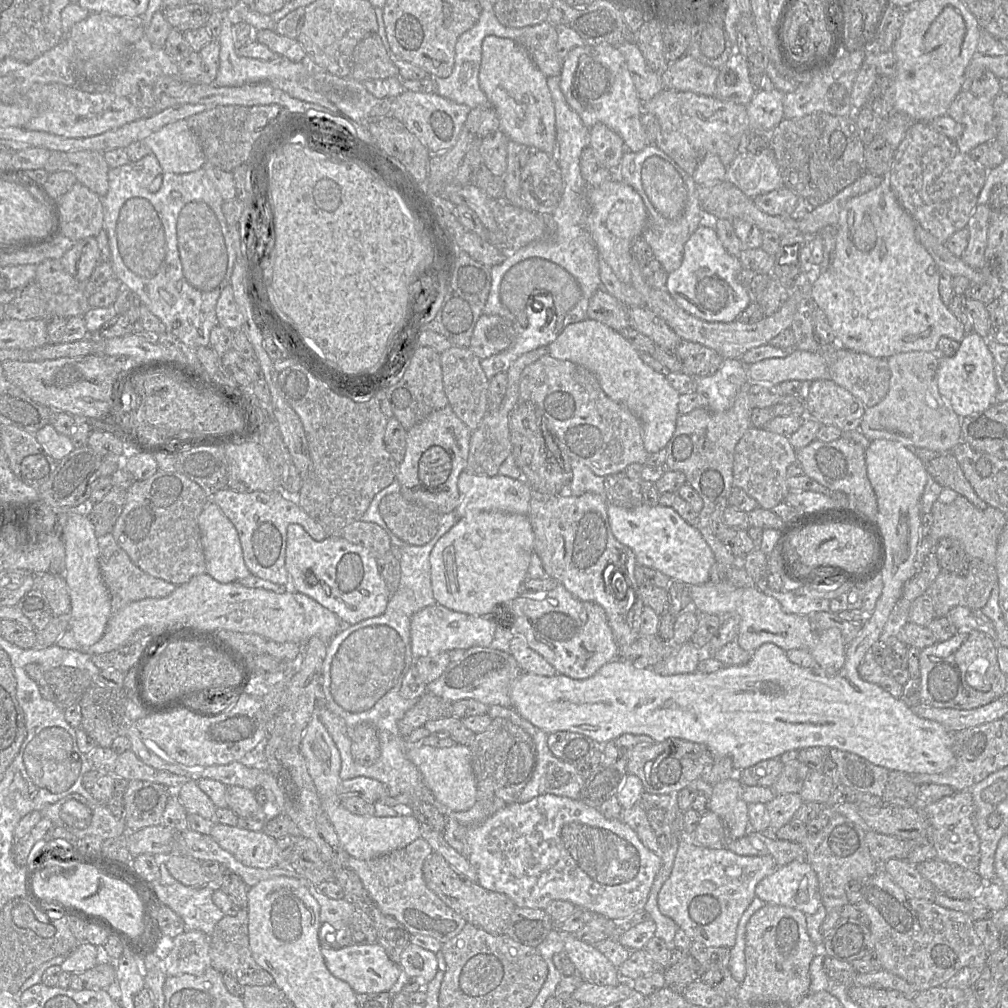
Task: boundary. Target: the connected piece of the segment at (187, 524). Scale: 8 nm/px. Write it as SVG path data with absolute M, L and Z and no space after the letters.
M158 470L157 473L152 475L150 478L141 481L135 481L128 490L126 490L126 499L125 504L117 519L114 528L112 530L112 537L115 539L117 544L128 554L131 561L140 568L143 572L158 578L162 579L168 583L173 583L176 586L184 584L190 581L194 576L201 575L206 573L206 563L205 556L203 552L203 547L201 543L201 534L198 525L198 518L206 504L209 501L208 495L204 492L204 490L195 482L188 479L186 476L179 472L164 472L162 470Z

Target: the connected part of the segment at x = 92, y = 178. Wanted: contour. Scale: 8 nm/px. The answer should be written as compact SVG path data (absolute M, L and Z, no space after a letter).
M51 151L44 165L48 173L71 172L78 182L104 197L109 189L108 172L103 153L97 151Z

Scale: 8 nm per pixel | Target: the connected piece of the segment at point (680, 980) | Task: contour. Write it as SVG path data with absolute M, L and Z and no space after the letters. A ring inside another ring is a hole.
M672 948L670 961L662 972L666 986L675 992L683 994L692 982L702 980L705 970L691 955L690 951L685 952Z

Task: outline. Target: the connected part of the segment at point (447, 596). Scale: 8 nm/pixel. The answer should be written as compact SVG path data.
M482 511L458 518L430 552L431 587L436 603L474 616L505 619L506 606L519 597L534 552L528 515Z

